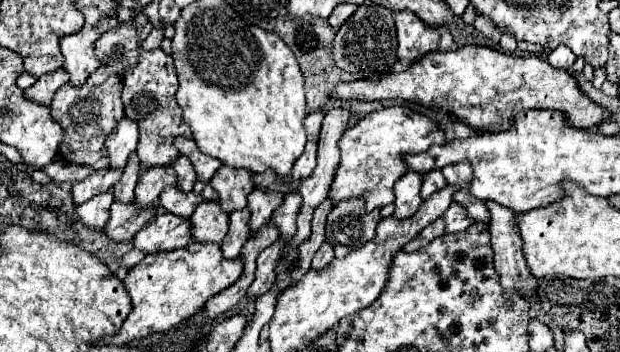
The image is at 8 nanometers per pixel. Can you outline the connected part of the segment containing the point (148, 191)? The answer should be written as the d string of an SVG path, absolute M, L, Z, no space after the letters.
M151 167L139 177L133 203L139 209L149 209L149 207L157 205L159 193L167 185L175 185L175 183L177 183L177 175L175 175L173 167Z

